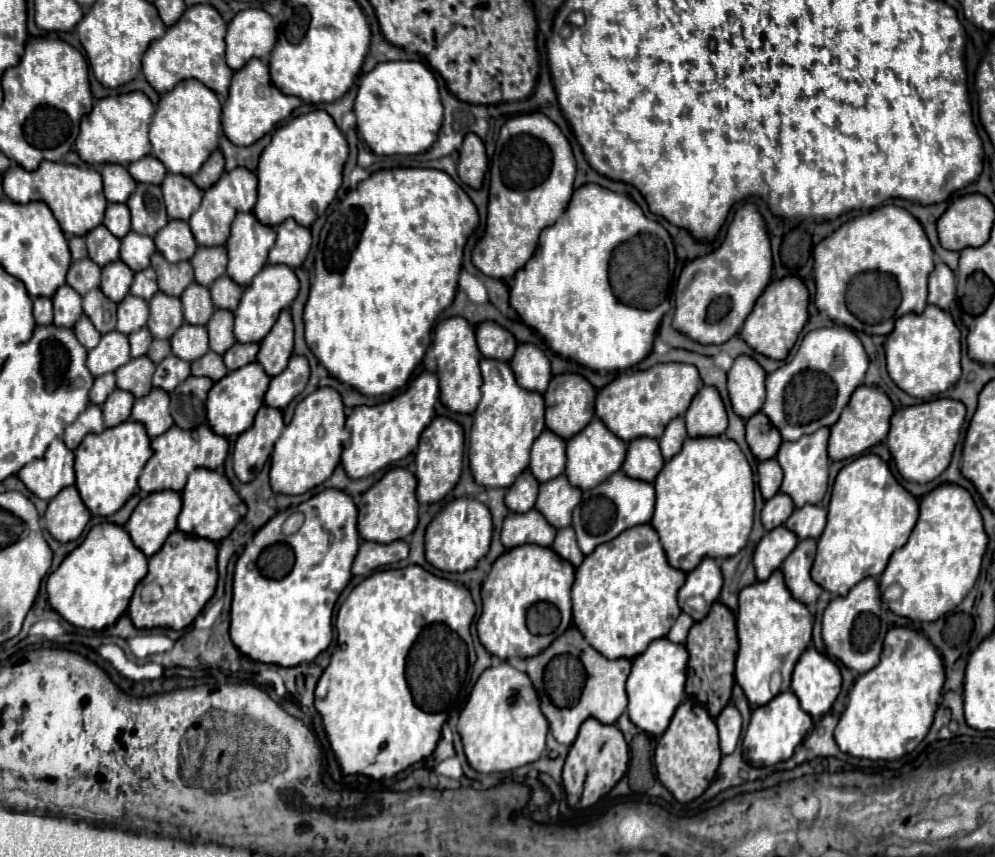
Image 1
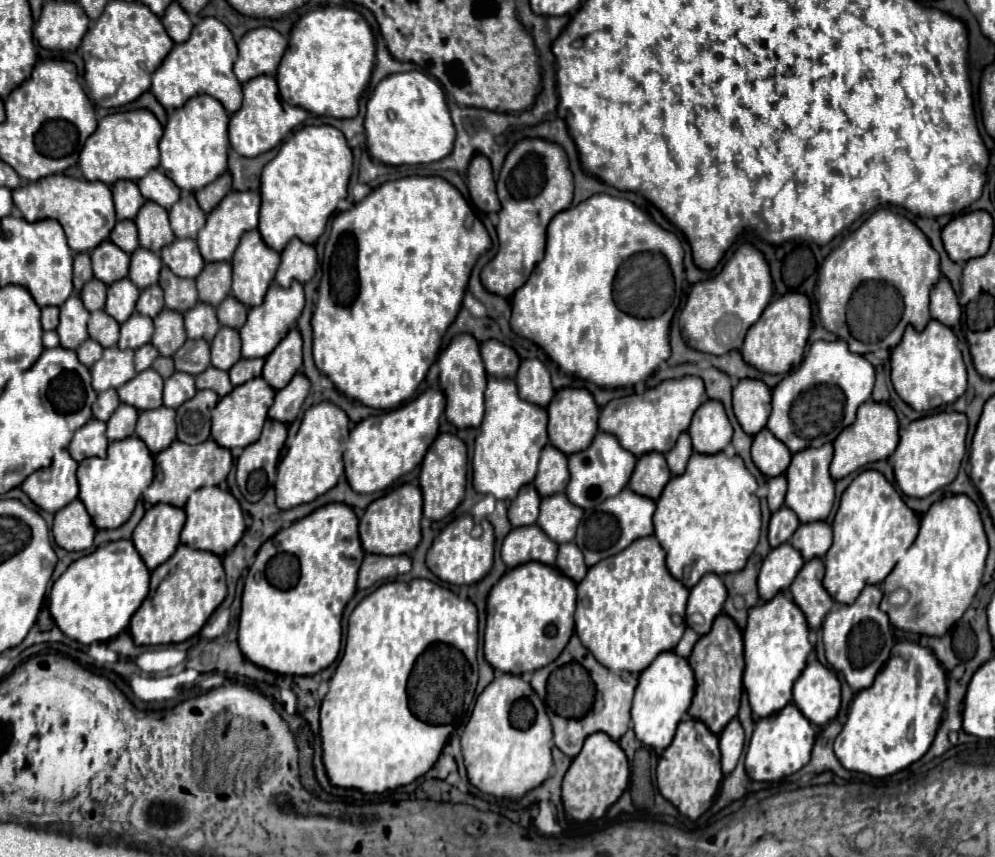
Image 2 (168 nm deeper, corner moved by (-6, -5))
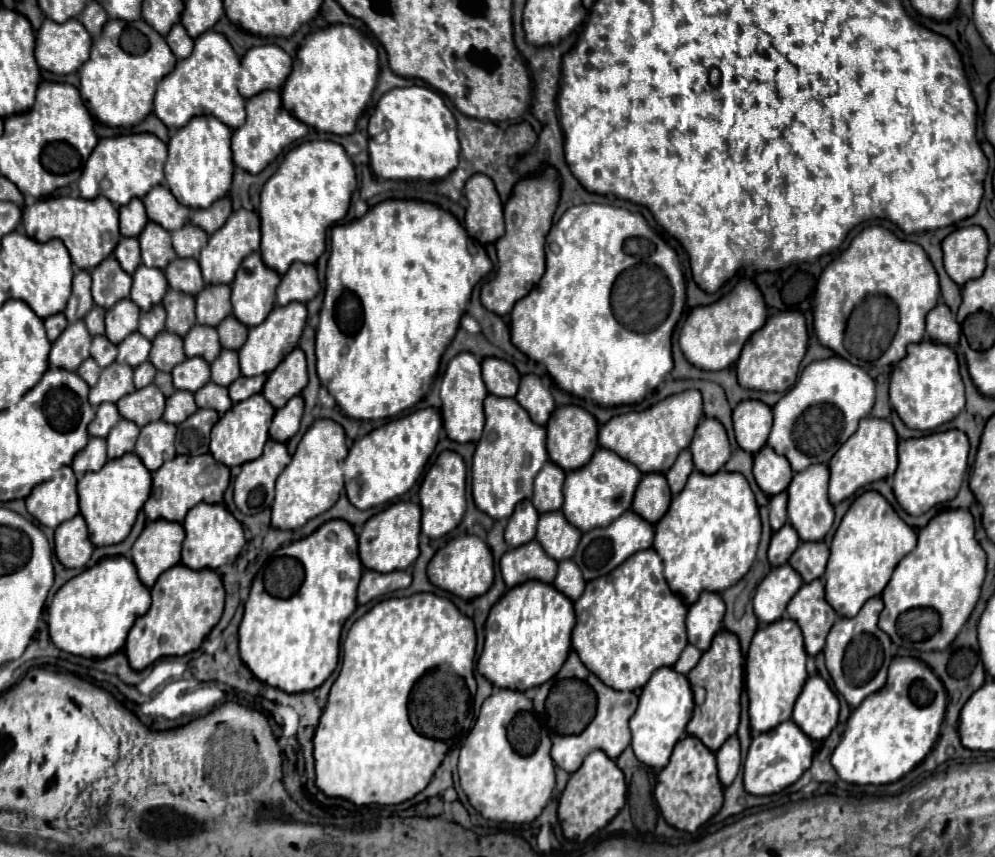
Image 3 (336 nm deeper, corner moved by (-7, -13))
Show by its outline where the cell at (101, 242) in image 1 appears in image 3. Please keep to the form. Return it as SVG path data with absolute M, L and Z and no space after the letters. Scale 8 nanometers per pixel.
M115 256L105 258L91 270L93 276L93 302L107 310L121 298L129 296L131 276L119 266Z

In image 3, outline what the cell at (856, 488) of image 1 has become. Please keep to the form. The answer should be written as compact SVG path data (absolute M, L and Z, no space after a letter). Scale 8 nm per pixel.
M875 490L863 492L849 506L831 542L831 556L825 570L827 602L839 616L853 618L869 598L883 592L895 566L915 548L915 544L915 530L899 518L893 506Z

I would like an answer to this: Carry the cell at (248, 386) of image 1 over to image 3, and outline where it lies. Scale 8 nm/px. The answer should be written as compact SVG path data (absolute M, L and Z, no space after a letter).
M255 394L253 398L247 398L243 402L237 402L231 410L227 410L211 432L211 454L225 466L239 466L253 458L261 456L261 450L265 442L269 440L269 422L275 414L275 408L263 398L263 394Z

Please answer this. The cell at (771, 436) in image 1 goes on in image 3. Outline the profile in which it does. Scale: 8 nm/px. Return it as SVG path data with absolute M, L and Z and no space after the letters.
M763 446L755 454L753 474L755 474L759 488L769 496L785 490L793 478L793 470L791 470L787 458L777 454L771 446Z

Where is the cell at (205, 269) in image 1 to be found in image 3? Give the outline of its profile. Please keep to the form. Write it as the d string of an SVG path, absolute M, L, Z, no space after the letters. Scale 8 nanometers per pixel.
M207 284L197 296L197 322L217 326L221 318L231 314L231 288L229 284Z

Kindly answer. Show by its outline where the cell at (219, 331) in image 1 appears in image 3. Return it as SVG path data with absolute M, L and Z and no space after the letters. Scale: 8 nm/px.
M223 348L221 354L215 358L215 362L211 362L211 380L217 382L219 386L229 386L239 376L241 370L239 370L237 352Z

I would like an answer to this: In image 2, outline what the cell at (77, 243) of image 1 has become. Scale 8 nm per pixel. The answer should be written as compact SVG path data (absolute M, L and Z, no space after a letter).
M76 254L74 256L74 290L80 294L84 282L92 278L92 264L88 254Z

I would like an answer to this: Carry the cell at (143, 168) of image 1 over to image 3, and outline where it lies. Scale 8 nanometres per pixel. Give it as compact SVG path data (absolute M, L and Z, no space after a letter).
M163 184L153 186L149 190L149 194L143 198L145 208L147 208L147 216L149 220L165 226L165 230L177 230L177 226L183 226L189 218L189 208L181 206L171 190Z

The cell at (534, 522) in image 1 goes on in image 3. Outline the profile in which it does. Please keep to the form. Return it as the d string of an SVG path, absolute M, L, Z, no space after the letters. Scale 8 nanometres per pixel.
M531 540L503 554L501 574L507 586L517 586L527 580L541 580L551 584L557 574L557 562L547 556L537 540Z

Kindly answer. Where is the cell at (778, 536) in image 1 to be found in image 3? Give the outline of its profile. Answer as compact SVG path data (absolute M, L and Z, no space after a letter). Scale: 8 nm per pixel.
M789 564L771 568L771 572L763 578L753 596L753 608L759 622L769 624L781 618L789 600L795 596L801 584L803 584L801 574L793 570Z

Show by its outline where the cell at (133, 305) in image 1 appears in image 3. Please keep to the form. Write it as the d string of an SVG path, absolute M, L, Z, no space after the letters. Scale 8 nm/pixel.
M133 332L119 344L117 362L125 362L135 368L149 358L149 352L151 352L151 340L147 340L139 332Z

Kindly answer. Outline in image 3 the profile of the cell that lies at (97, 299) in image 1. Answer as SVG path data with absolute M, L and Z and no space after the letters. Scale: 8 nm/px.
M105 334L93 336L91 356L97 360L97 364L101 368L105 368L105 366L109 366L109 362L113 362L117 358L117 346Z

